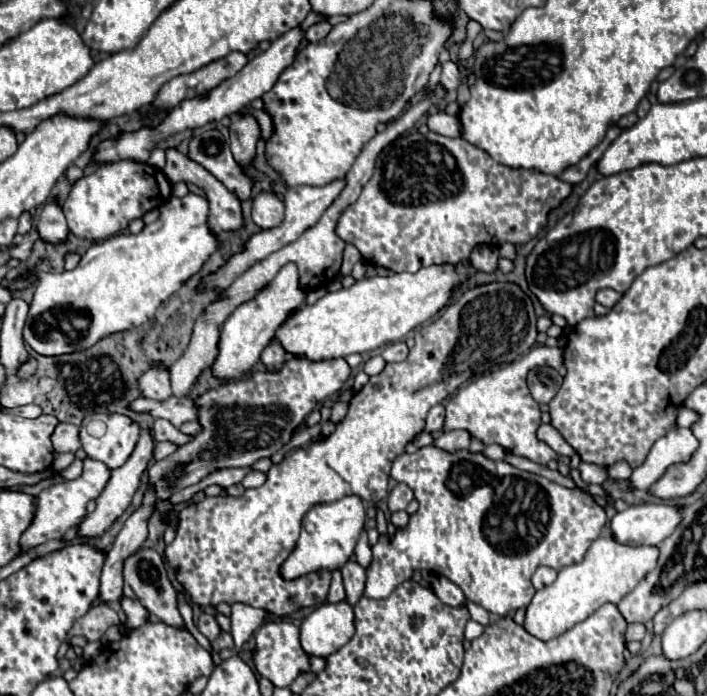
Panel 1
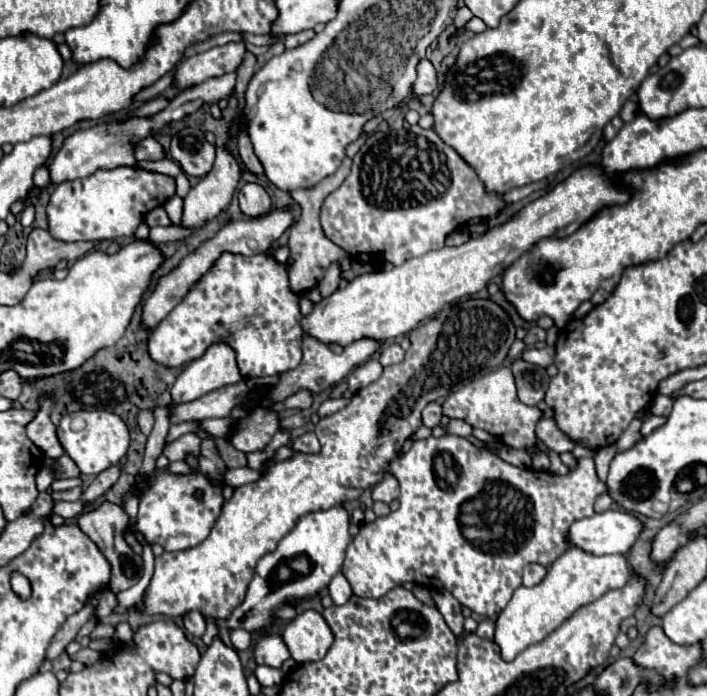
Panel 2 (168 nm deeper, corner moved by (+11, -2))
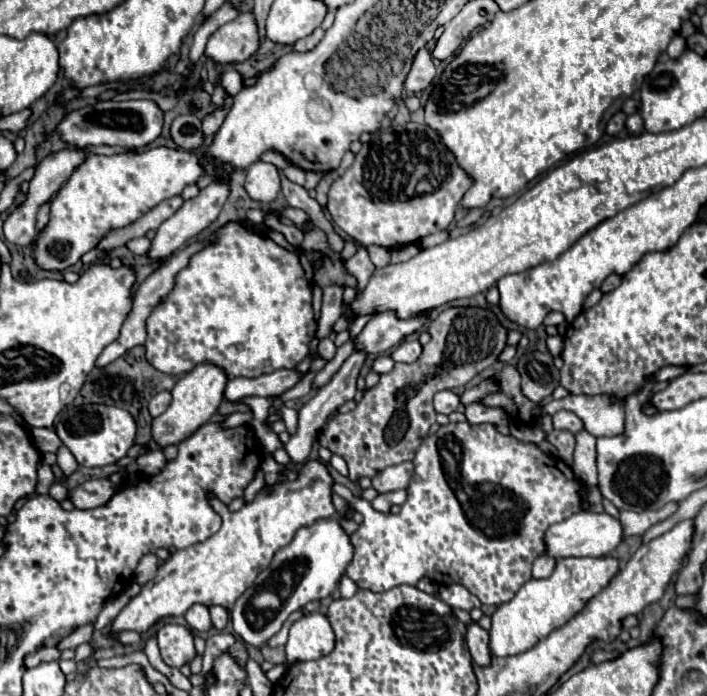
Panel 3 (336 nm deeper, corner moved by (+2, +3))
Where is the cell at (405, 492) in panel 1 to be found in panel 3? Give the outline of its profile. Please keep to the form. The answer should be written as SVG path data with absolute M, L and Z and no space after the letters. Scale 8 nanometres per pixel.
M401 462L397 466L385 468L371 482L373 482L373 488L377 492L387 494L387 492L395 492L395 490L407 488L409 480L411 480L411 474L413 474L413 464L411 462Z

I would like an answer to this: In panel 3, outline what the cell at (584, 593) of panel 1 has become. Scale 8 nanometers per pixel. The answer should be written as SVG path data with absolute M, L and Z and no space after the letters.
M613 556L601 558L561 558L549 578L529 580L513 596L513 600L501 604L491 616L489 650L495 656L515 656L533 648L539 640L547 638L555 628L561 628L573 618L595 594L599 594L609 580L619 572L619 560Z

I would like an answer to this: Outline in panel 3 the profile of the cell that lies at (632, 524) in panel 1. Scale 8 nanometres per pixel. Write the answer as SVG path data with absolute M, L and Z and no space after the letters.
M581 510L571 518L553 524L547 534L547 554L553 558L567 558L567 556L607 556L623 542L623 524L619 518L613 518L607 512L591 512Z

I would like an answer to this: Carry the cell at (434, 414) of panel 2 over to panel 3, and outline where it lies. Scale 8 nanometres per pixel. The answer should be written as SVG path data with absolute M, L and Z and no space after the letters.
M443 390L435 394L435 412L449 416L459 408L459 396L453 394L451 390Z

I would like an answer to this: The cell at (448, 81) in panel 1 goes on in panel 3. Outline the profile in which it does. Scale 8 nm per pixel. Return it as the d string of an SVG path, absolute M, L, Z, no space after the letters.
M421 48L413 60L413 68L405 80L405 88L413 94L419 94L425 90L435 78L435 64L431 58L431 52L427 48Z

